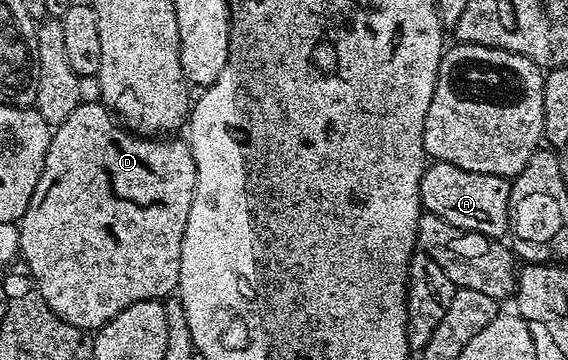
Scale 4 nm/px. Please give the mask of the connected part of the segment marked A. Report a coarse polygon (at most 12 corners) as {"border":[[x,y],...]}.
{"border":[[426,164],[421,208],[491,239],[509,232],[510,182]]}

